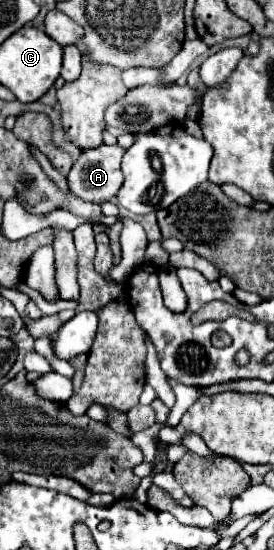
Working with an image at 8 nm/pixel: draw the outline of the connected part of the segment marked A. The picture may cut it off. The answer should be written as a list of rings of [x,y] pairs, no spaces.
[[[101,145],[83,151],[67,179],[71,191],[91,203],[103,203],[113,197],[123,183],[123,153],[125,149],[119,145]]]

